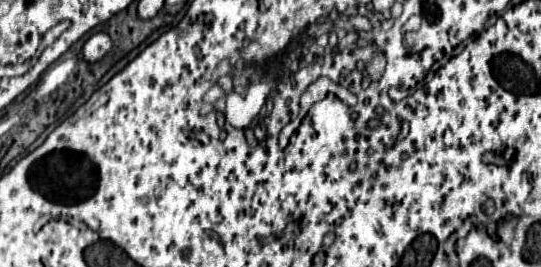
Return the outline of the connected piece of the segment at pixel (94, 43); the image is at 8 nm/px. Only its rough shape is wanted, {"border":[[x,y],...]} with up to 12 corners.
{"border":[[96,32],[82,48],[82,60],[96,62],[112,48],[110,36]]}

